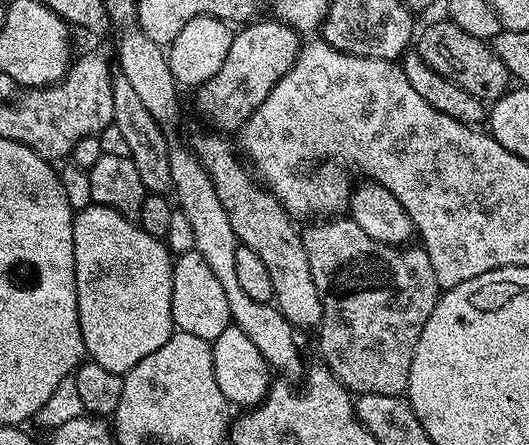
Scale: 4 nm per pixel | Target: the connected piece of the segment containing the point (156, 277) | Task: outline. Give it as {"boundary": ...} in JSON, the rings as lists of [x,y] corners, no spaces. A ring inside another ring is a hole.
{"boundary":[[[89,203],[72,215],[73,258],[77,282],[77,314],[81,326],[83,351],[90,363],[126,374],[141,358],[153,354],[177,330],[173,318],[173,253],[160,237],[139,227],[132,217],[109,205]]]}

